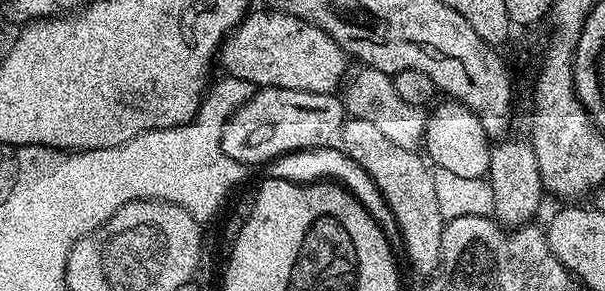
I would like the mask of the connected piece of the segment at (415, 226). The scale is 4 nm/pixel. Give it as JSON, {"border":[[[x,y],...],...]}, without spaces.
{"border":[[[357,117],[345,120],[338,145],[349,159],[358,163],[362,171],[366,171],[366,175],[370,175],[370,179],[378,187],[386,207],[396,221],[407,264],[421,269],[424,275],[431,274],[432,270],[440,266],[442,231],[446,219],[438,207],[432,183],[434,175],[431,170],[428,171],[425,158],[415,149],[397,147],[390,143],[390,139],[380,134],[371,123],[366,123],[366,119]]]}

